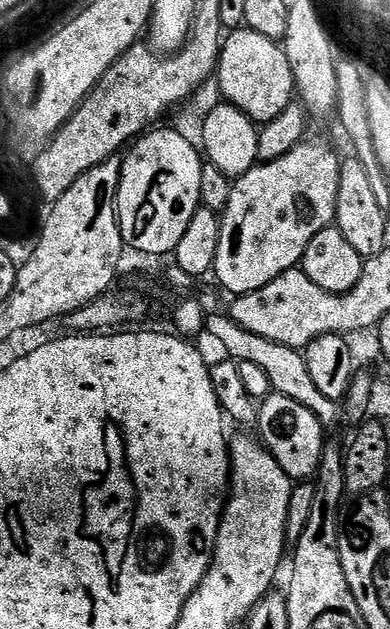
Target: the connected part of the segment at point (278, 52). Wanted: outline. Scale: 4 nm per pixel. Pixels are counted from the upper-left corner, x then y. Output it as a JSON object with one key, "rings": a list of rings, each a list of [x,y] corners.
{"rings":[[[247,28],[233,30],[223,39],[215,77],[220,81],[223,101],[250,116],[250,120],[257,124],[282,116],[284,109],[293,105],[297,93],[294,72],[283,45],[262,36],[262,32]]]}

